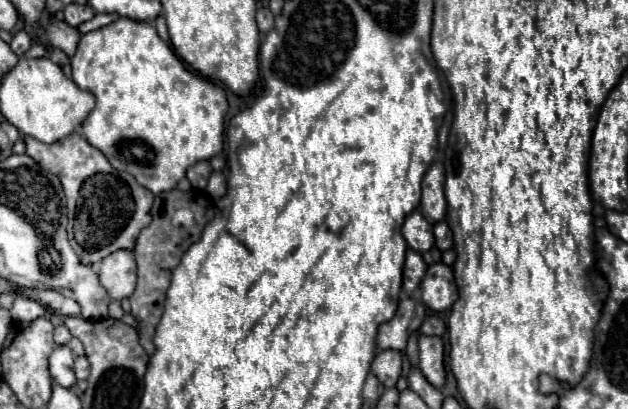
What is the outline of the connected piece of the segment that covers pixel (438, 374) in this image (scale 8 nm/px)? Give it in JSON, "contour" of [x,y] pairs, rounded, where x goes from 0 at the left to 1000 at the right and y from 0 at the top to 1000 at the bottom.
{"contour":[[[669,819],[666,839],[669,839],[669,907],[691,946],[704,946],[710,927],[704,829]]]}

